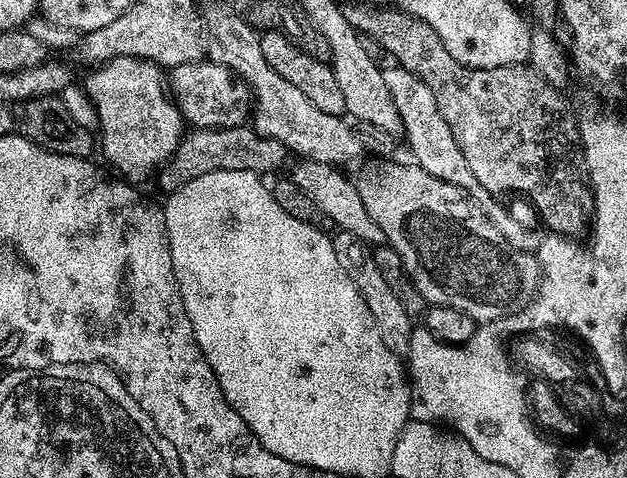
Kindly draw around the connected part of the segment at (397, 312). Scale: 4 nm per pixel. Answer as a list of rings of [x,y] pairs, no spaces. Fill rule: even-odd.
[[[336,231],[333,236],[333,250],[337,250],[337,262],[341,262],[341,266],[345,266],[345,274],[349,274],[349,278],[353,278],[357,290],[361,290],[361,294],[377,322],[381,342],[385,342],[385,346],[389,346],[389,350],[393,350],[396,356],[406,357],[411,345],[413,318],[407,313],[405,306],[401,306],[401,298],[397,298],[395,289],[389,286],[389,282],[385,282],[385,277],[382,276],[375,261],[372,245],[366,244],[364,240],[358,240],[356,236],[348,232]]]

